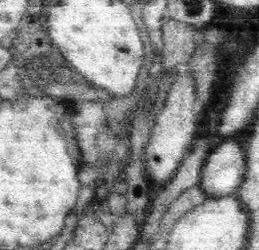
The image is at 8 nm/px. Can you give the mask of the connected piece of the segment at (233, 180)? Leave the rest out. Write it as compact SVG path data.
M235 141L215 147L199 170L197 188L203 198L218 199L231 195L241 182L243 152Z

